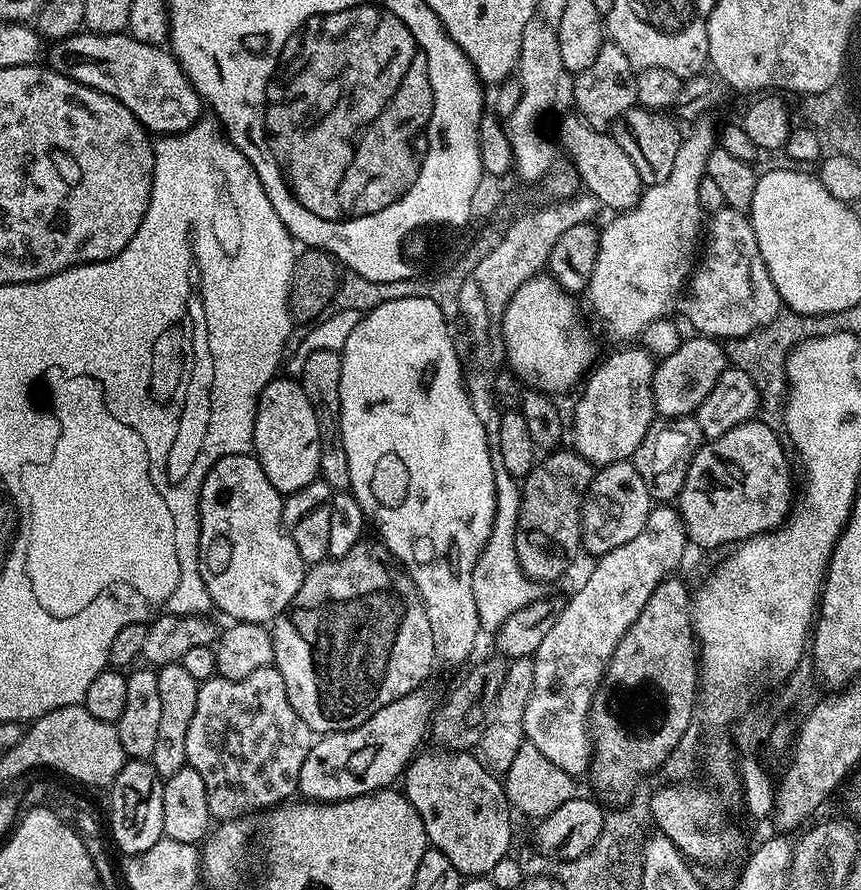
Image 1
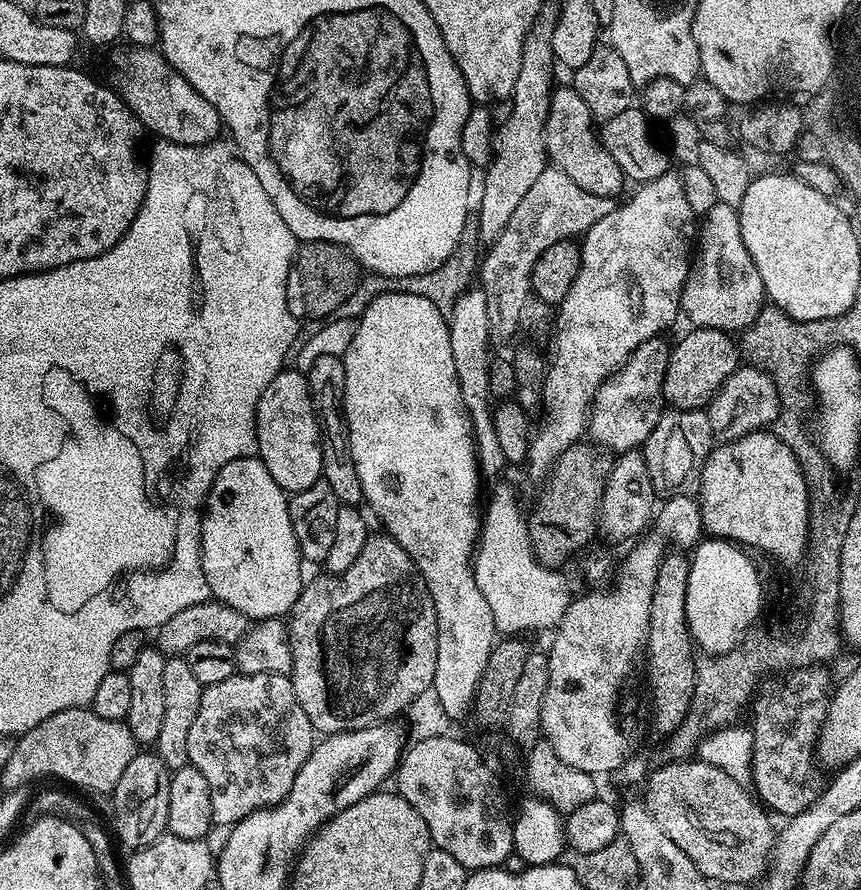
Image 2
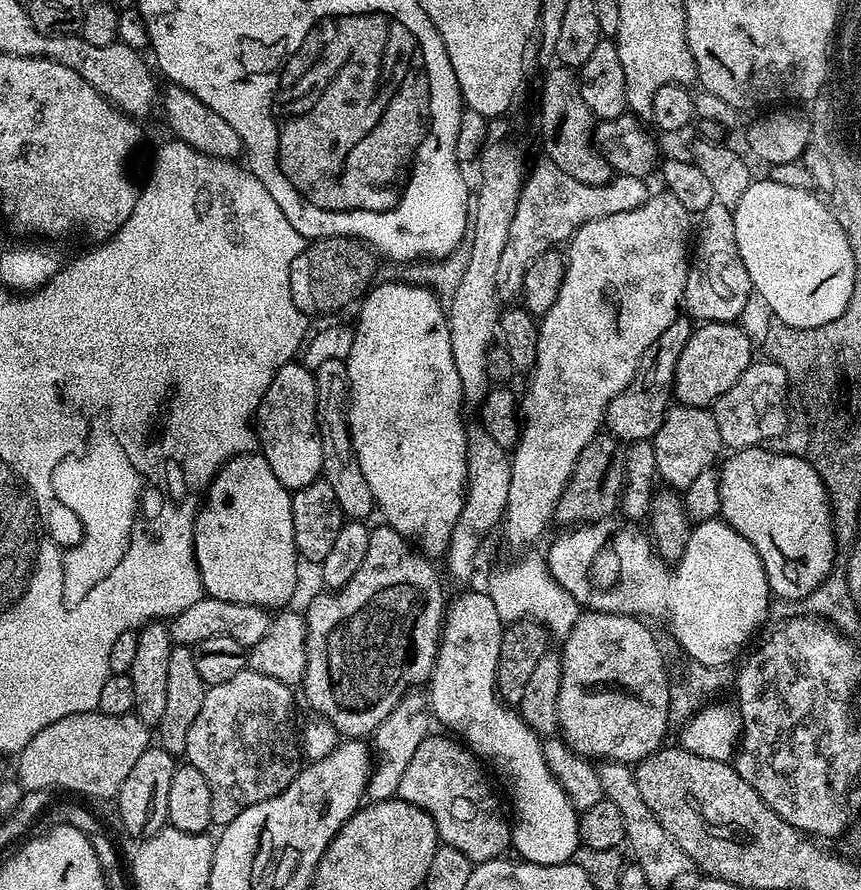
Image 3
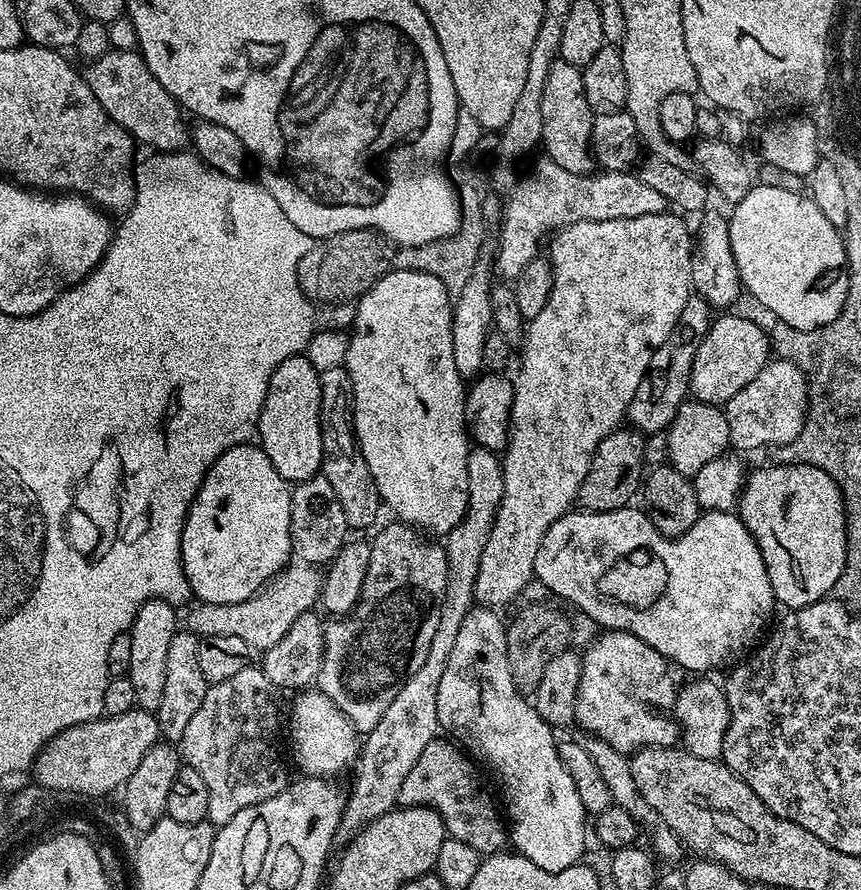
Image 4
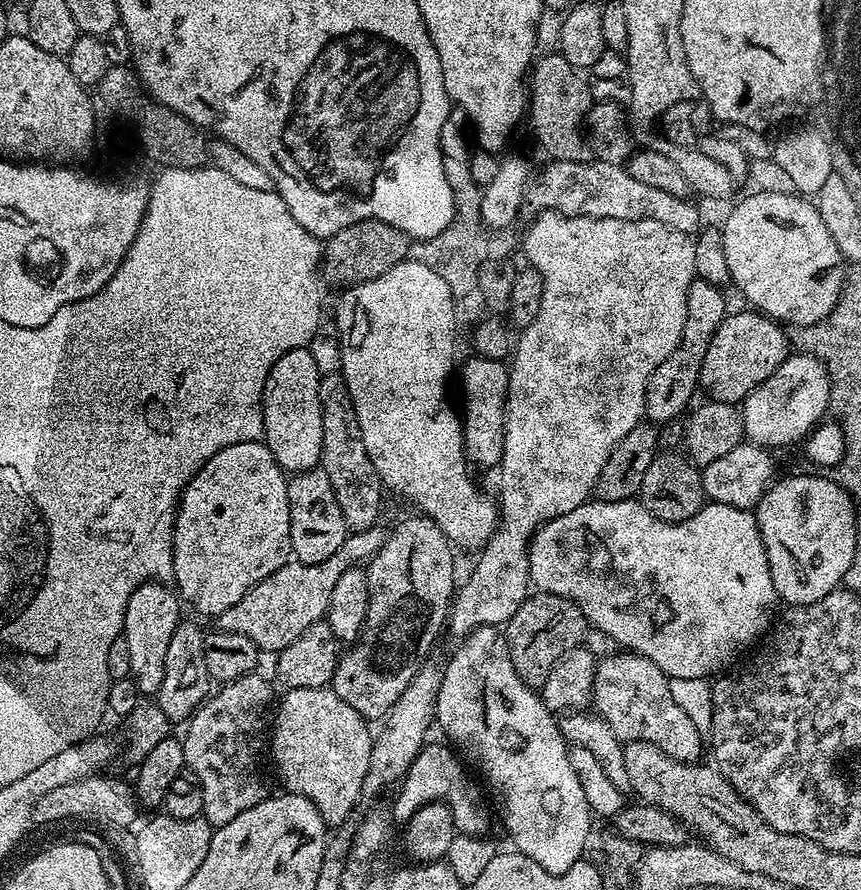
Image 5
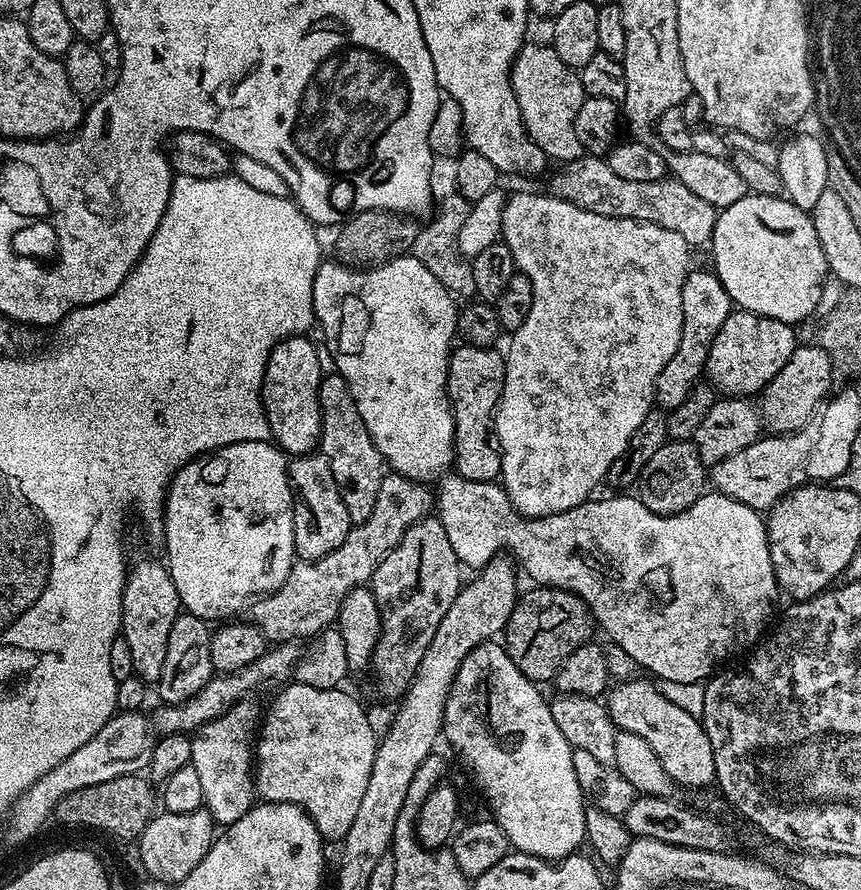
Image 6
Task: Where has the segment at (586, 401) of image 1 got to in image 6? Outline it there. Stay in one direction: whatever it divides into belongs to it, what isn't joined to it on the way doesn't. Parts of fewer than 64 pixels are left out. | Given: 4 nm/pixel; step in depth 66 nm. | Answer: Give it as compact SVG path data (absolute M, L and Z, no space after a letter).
M689 271L686 282L682 282L682 318L684 319L682 338L674 358L670 358L670 362L666 362L662 374L658 374L656 379L654 400L664 410L674 409L690 399L692 389L705 375L704 367L706 358L710 354L710 346L714 342L714 338L718 338L718 330L722 330L722 322L726 322L726 318L734 310L730 294L726 294L726 286L722 286L715 271L707 271Z

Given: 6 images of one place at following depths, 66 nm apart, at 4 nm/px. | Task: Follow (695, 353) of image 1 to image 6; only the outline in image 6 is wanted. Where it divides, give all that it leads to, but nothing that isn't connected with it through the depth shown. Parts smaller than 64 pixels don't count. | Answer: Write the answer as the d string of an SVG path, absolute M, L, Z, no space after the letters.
M733 310L726 322L722 322L722 330L718 330L718 338L714 338L710 346L704 367L707 383L728 398L755 397L764 391L774 374L778 374L778 370L790 362L798 347L796 331L793 325L778 318Z

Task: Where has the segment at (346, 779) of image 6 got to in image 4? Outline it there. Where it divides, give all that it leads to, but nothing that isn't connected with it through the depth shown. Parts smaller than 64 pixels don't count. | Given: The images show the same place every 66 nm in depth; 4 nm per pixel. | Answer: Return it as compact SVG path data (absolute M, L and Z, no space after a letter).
M304 690L292 704L292 717L286 720L286 736L292 739L292 752L290 748L290 760L293 765L301 768L304 776L318 776L321 778L336 778L339 772L344 772L353 767L358 759L358 733L319 690Z

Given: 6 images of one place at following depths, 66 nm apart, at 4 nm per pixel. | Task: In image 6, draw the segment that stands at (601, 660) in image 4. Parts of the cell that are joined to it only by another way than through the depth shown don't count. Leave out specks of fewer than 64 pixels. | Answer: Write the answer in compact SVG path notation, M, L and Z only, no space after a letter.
M638 679L621 680L607 693L608 713L617 729L630 734L642 734L650 750L658 754L673 785L680 787L681 784L684 788L704 788L708 783L711 785L716 778L714 754L710 750L710 738L703 723L670 702L651 679Z

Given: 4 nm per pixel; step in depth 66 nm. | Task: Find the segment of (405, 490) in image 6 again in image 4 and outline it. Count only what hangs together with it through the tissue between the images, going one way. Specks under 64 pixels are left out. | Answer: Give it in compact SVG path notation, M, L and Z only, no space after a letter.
M292 562L276 573L263 588L242 602L229 604L197 603L196 609L188 616L187 631L201 638L233 637L242 642L253 653L262 654L274 646L298 622L302 614L317 607L322 591L322 572L311 564Z

